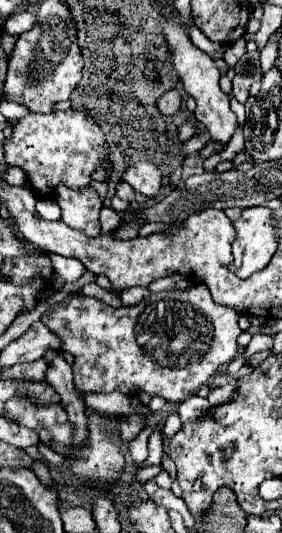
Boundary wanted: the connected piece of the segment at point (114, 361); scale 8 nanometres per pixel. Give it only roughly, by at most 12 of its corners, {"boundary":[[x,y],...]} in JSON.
{"boundary":[[205,285],[41,321],[85,393],[185,401],[237,355]]}

